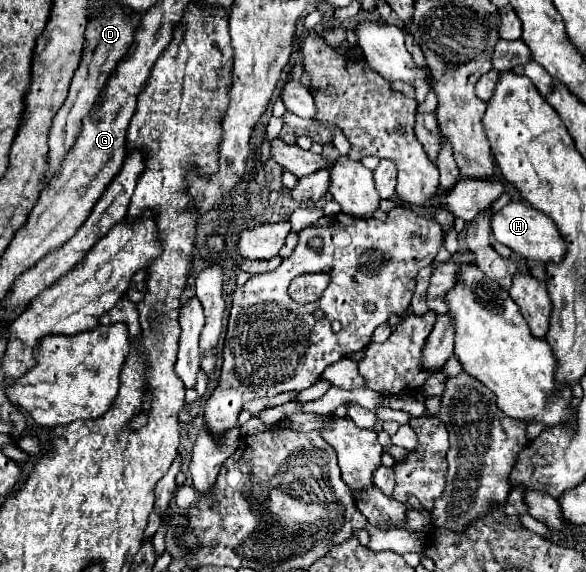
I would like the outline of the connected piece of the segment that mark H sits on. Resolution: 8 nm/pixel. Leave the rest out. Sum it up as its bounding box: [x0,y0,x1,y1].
[492,199,566,263]

